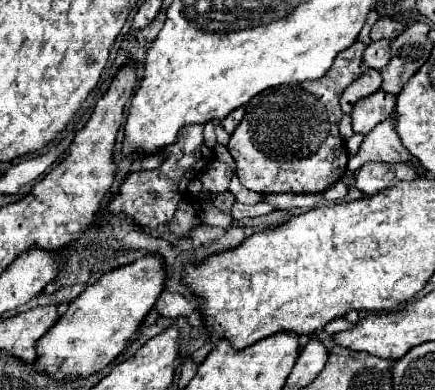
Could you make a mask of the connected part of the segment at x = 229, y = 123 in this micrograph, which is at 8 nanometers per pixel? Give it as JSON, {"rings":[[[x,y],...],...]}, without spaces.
{"rings":[[[239,107],[239,109],[235,109],[235,113],[229,113],[223,121],[221,121],[221,125],[223,125],[223,129],[231,135],[233,131],[235,131],[235,127],[239,125],[239,121],[241,121],[241,117],[243,117],[243,113],[245,113],[245,109],[243,107]]]}

